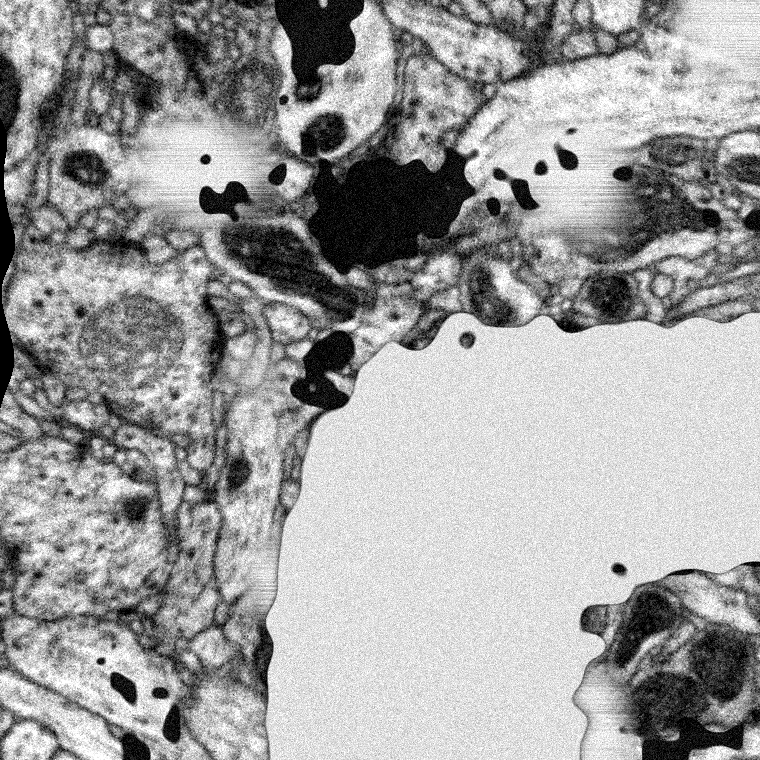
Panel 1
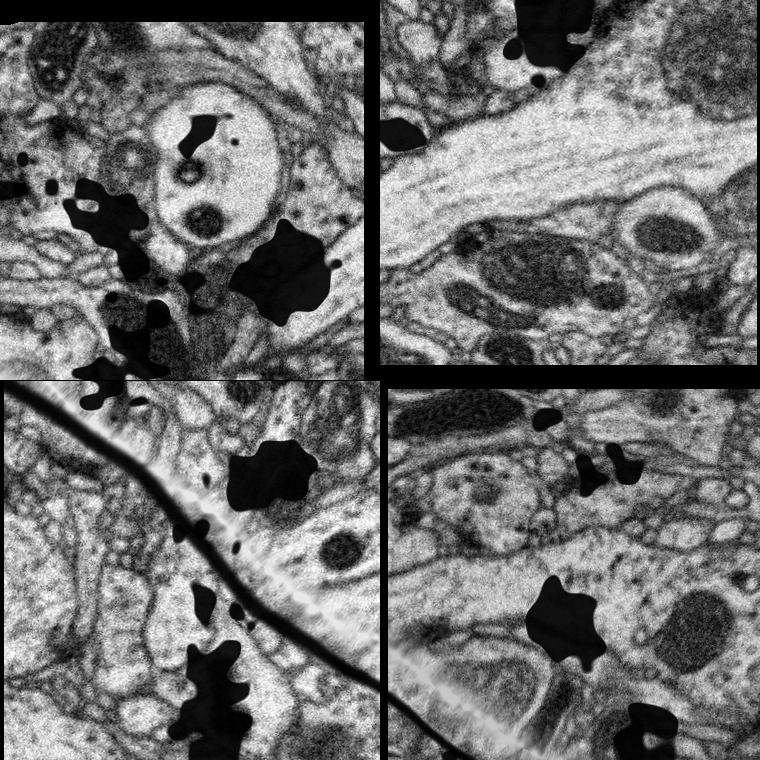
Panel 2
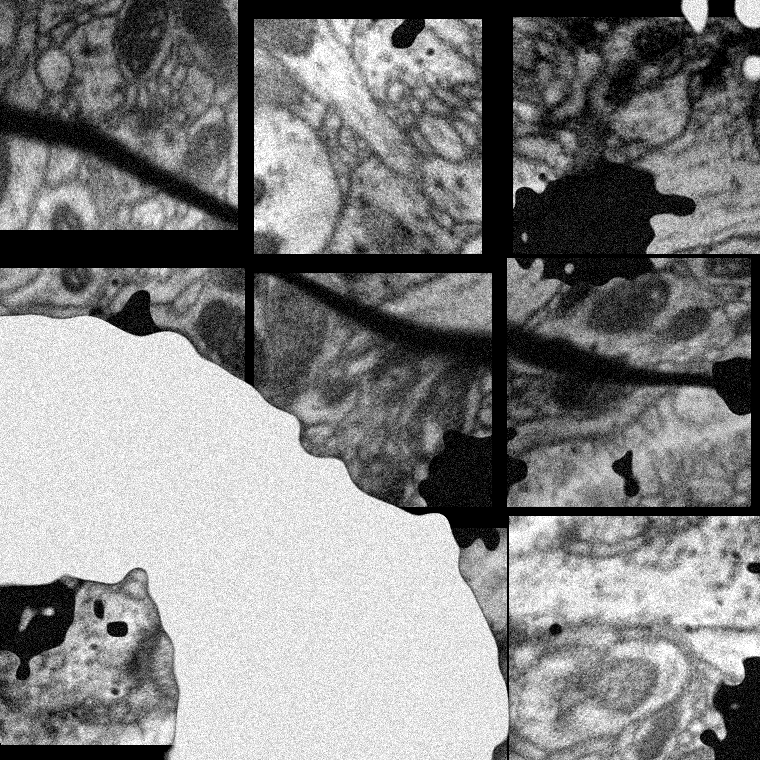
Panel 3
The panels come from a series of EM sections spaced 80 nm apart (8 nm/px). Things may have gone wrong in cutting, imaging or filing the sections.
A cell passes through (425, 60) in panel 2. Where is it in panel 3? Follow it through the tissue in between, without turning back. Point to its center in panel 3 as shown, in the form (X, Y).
(383, 46)

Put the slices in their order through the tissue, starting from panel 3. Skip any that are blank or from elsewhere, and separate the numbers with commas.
3, 2, 1

